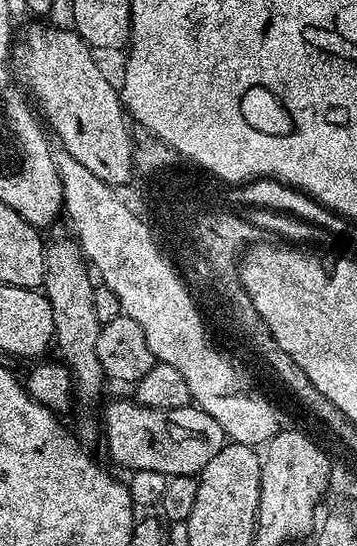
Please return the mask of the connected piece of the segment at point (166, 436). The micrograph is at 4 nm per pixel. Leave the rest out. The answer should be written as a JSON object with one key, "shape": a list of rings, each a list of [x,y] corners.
{"shape":[[[137,400],[114,401],[106,409],[106,414],[101,414],[100,425],[104,430],[104,445],[110,452],[110,457],[118,465],[123,465],[126,471],[143,469],[144,471],[160,471],[167,477],[189,477],[201,473],[202,469],[227,444],[228,438],[222,432],[220,423],[212,419],[205,411],[193,404],[175,409],[153,409],[139,405]]]}

